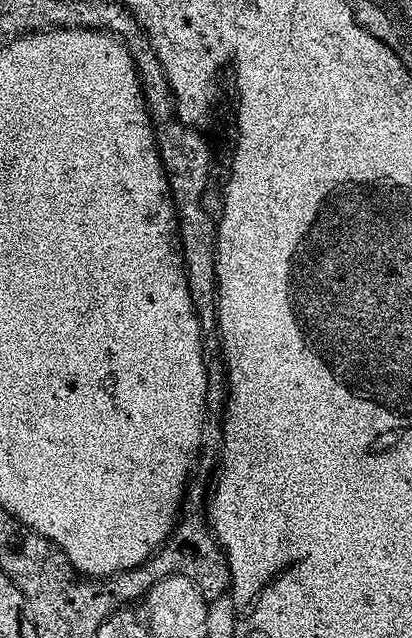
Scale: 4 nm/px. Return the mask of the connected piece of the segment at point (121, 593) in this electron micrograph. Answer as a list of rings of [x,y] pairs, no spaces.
[[[193,470],[191,479],[187,511],[197,511],[197,513],[191,513],[183,521],[183,531],[179,531],[175,535],[175,539],[170,540],[166,550],[155,554],[135,569],[112,574],[107,579],[107,589],[111,589],[111,608],[114,611],[121,606],[130,604],[129,601],[137,597],[142,598],[151,589],[153,583],[160,582],[161,579],[173,574],[180,574],[193,581],[202,590],[204,597],[208,599],[224,594],[228,590],[229,586],[223,581],[223,572],[227,567],[211,567],[211,549],[213,551],[217,551],[217,549],[211,543],[211,539],[209,539],[209,535],[201,523],[201,515],[199,515],[201,493],[207,493],[208,476],[205,473],[195,473]]]

